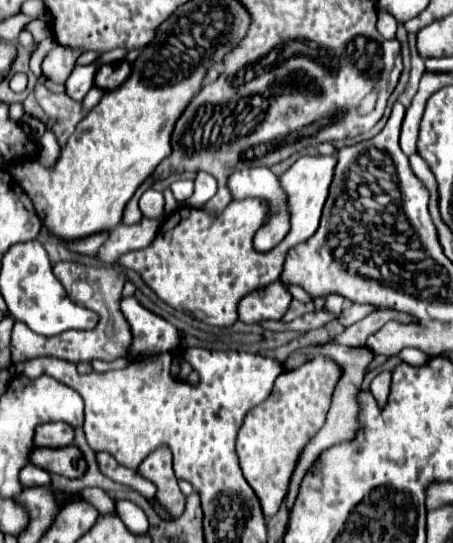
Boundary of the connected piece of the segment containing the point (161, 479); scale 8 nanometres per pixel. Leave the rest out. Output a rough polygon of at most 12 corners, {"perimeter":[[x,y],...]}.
{"perimeter":[[159,446],[137,470],[157,486],[157,502],[173,516],[185,496],[173,474],[171,450]]}

